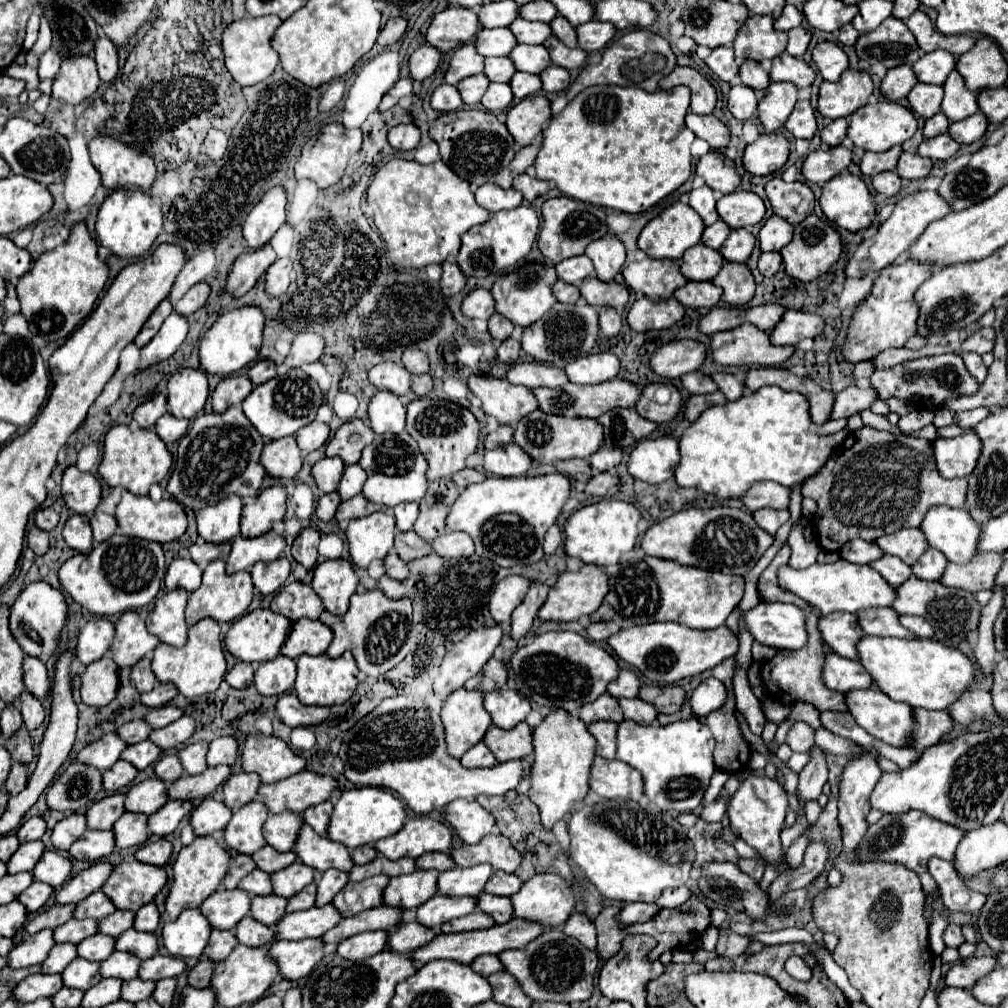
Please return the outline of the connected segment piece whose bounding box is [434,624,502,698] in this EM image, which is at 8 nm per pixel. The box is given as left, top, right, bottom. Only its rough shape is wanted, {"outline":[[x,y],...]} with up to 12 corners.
{"outline":[[476,628],[444,656],[434,694],[446,698],[480,672],[502,628]]}

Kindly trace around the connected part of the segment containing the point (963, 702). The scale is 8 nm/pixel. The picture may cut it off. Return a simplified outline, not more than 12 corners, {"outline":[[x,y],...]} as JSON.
{"outline":[[970,688],[948,710],[956,724],[994,718],[992,694]]}

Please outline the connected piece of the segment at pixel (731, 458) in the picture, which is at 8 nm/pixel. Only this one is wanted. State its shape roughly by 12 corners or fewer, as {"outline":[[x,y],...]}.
{"outline":[[798,392],[706,408],[678,440],[680,488],[794,488],[848,432],[818,436]]}

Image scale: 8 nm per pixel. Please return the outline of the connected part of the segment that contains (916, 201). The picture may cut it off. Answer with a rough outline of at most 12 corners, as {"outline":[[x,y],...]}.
{"outline":[[938,192],[896,202],[850,256],[846,278],[894,264],[950,206]]}

